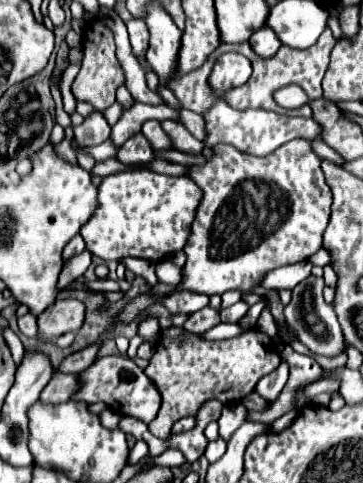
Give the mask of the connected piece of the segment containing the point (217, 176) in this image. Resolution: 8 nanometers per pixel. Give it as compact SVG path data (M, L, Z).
M292 140L268 156L250 156L234 146L216 146L214 156L204 166L192 166L190 178L204 190L204 198L192 224L192 234L184 246L186 263L182 268L182 284L166 286L156 284L146 294L138 294L116 316L118 326L138 320L154 304L160 304L174 290L192 290L202 294L224 294L228 290L254 290L262 284L264 276L280 266L308 260L322 248L322 234L330 218L330 186L322 174L320 158L312 152L310 140Z

